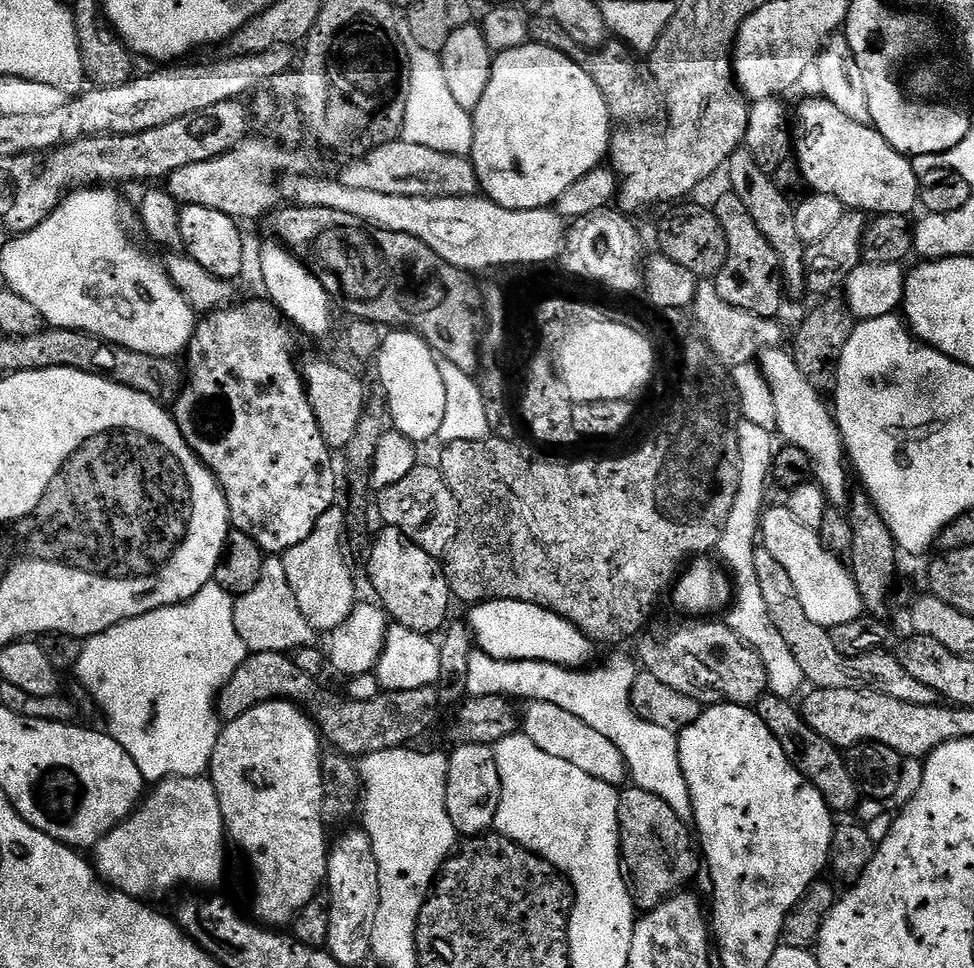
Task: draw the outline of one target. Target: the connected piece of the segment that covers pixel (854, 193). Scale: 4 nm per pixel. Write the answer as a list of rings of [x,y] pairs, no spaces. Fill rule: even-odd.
[[[804,100],[797,112],[795,109],[794,159],[800,165],[805,185],[813,193],[830,194],[832,198],[838,198],[845,209],[876,216],[908,216],[920,204],[920,177],[916,176],[911,159],[894,150],[894,146],[890,146],[890,142],[886,142],[886,138],[882,138],[882,134],[871,124],[854,122],[854,118],[842,114],[842,110],[838,110],[838,106],[829,100]]]

